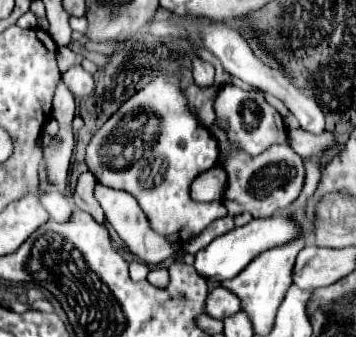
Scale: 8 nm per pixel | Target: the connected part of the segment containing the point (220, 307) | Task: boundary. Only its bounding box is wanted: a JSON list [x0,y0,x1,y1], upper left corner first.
[206,285,242,319]

